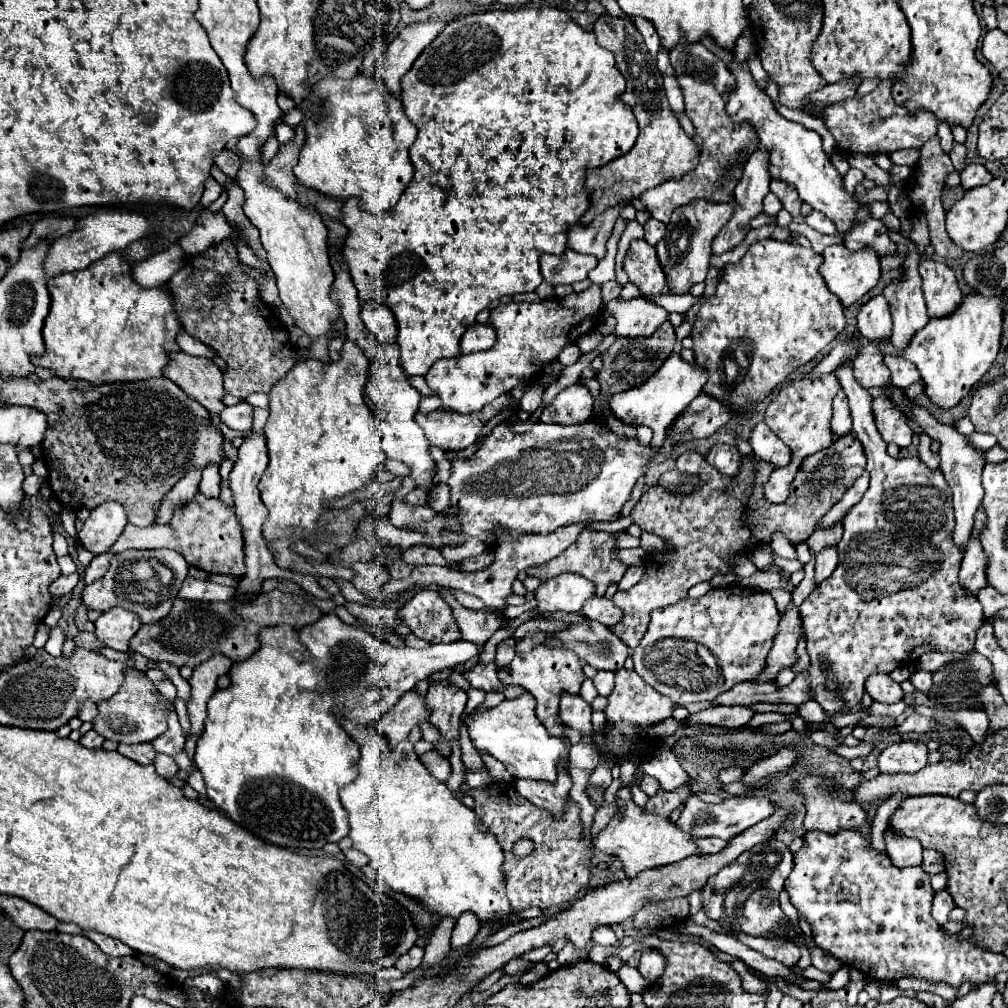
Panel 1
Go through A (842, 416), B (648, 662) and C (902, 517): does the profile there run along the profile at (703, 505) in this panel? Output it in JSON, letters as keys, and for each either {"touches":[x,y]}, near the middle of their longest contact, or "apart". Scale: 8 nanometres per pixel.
{"A":{"touches":[845,434]},"B":{"touches":[650,618]},"C":{"touches":[863,449]}}

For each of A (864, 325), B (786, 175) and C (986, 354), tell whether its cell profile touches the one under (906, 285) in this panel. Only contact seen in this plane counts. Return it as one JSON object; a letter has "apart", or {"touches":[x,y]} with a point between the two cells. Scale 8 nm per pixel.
{"A":{"touches":[890,314]},"B":{"touches":[893,240]},"C":{"touches":[911,338]}}

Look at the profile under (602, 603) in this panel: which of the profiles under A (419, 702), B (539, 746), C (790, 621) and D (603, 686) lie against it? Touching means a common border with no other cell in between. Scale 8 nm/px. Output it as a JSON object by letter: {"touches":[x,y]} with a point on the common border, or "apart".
{"A":"apart","B":"apart","C":"apart","D":"apart"}

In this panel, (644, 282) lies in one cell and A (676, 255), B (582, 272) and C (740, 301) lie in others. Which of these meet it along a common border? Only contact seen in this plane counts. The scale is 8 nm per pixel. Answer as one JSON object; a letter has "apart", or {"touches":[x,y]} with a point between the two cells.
{"A":{"touches":[662,269]},"B":"apart","C":"apart"}

